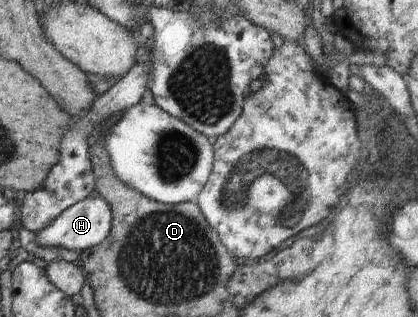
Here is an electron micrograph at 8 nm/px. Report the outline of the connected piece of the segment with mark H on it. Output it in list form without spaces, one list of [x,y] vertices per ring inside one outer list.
[[[88,196],[65,209],[48,227],[36,232],[38,245],[84,251],[106,239],[106,236],[110,233],[112,218],[111,207],[104,198]]]

